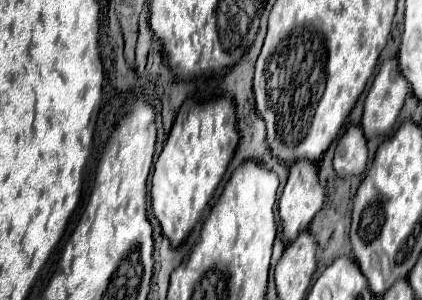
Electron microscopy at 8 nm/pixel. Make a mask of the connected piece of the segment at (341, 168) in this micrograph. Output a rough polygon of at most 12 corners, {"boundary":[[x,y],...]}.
{"boundary":[[350,124],[334,152],[338,176],[366,168],[362,126]]}

